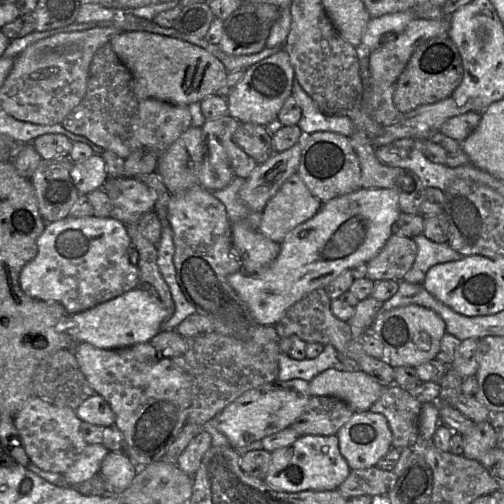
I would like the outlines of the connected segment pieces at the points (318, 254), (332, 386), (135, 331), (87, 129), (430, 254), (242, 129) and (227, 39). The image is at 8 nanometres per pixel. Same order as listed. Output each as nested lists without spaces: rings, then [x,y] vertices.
[[[359,188],[335,197],[323,203],[313,217],[296,226],[285,236],[280,243],[278,256],[265,269],[257,273],[247,273],[241,269],[230,275],[229,284],[249,309],[254,324],[275,326],[285,312],[305,295],[315,289],[324,288],[344,271],[373,259],[393,233],[392,225],[400,215],[398,195],[391,189]]]
[[[327,369],[309,383],[311,396],[333,396],[346,402],[355,412],[370,411],[382,395],[384,386],[360,369]]]
[[[136,288],[91,309],[66,315],[61,327],[76,343],[85,342],[99,349],[111,350],[151,341],[167,318],[168,313],[163,307]]]
[[[109,43],[94,54],[85,96],[61,122],[69,132],[86,137],[102,150],[111,151],[122,159],[142,148],[163,154],[191,124],[188,106],[136,98],[132,92],[132,74]]]
[[[424,234],[413,237],[413,239],[417,245],[417,255],[412,268],[404,276],[404,281],[411,284],[423,284],[428,270],[434,265],[464,258],[448,243],[436,243]]]
[[[239,123],[233,139],[242,150],[258,164],[266,161],[275,151],[271,130],[254,123]]]
[[[243,2],[224,20],[219,47],[233,56],[256,54],[266,47],[272,25],[272,21],[260,17],[255,3]]]

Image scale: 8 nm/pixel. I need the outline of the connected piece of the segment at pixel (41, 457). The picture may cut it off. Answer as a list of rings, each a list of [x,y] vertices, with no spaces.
[[[32,397],[14,416],[14,425],[30,461],[40,469],[63,474],[87,447],[80,433],[80,419],[74,410]]]

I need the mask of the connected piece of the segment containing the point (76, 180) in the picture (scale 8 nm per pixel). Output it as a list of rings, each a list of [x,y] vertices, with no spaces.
[[[93,154],[86,160],[74,162],[70,176],[75,187],[83,196],[87,196],[96,189],[101,189],[109,179],[105,161],[97,154]]]

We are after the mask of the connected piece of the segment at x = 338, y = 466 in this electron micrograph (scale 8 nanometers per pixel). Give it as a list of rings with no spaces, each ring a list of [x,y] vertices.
[[[304,435],[291,445],[271,453],[271,463],[264,481],[282,492],[331,491],[338,489],[350,472],[351,468],[340,453],[336,435]]]

